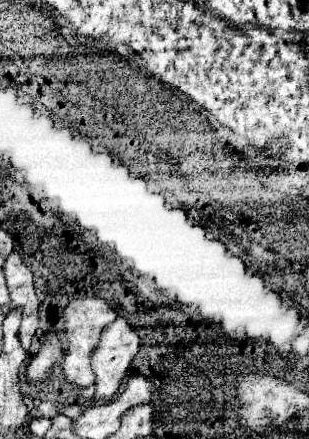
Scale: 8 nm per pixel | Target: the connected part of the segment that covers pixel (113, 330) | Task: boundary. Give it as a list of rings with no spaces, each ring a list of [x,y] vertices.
[[[116,318],[102,330],[102,338],[92,354],[96,398],[112,398],[120,392],[128,366],[138,350],[140,338],[126,318]]]

